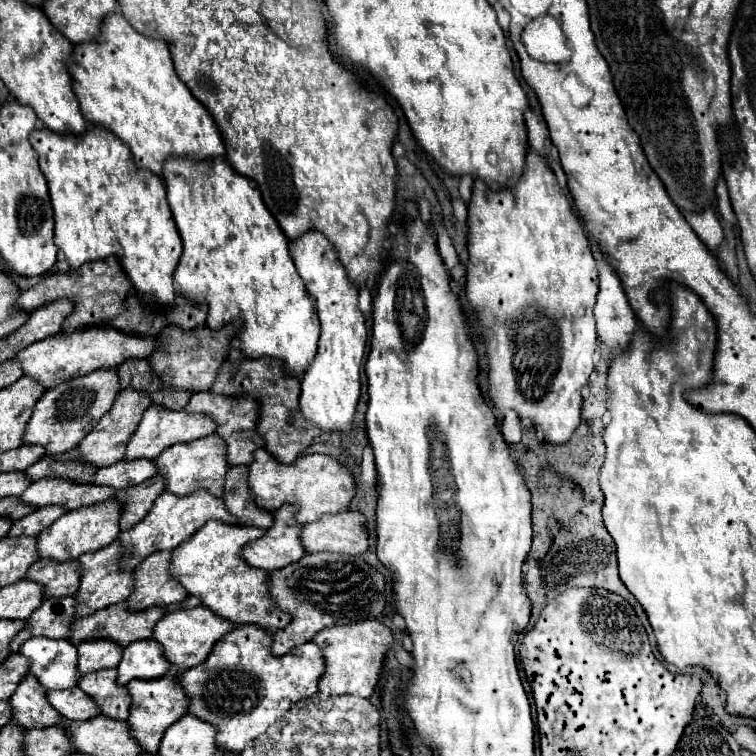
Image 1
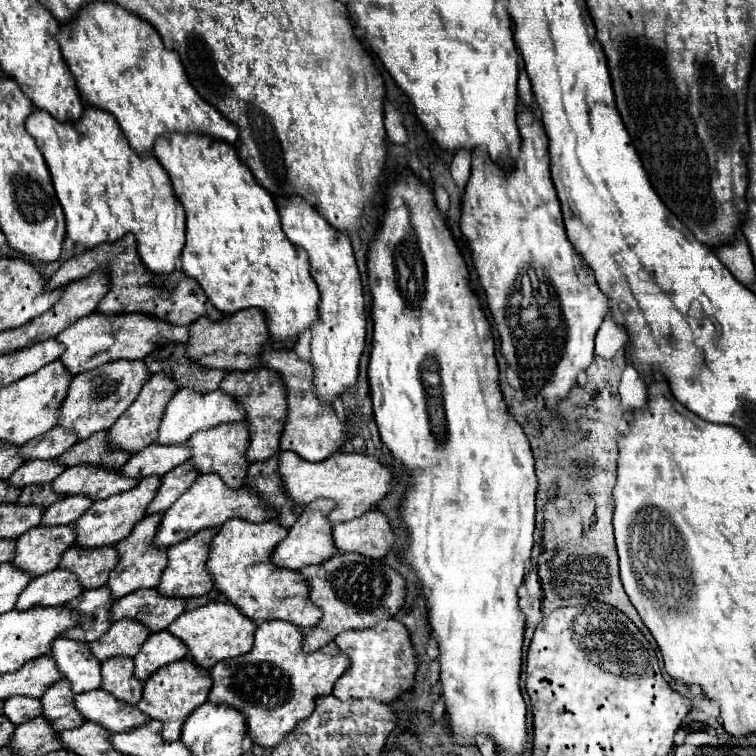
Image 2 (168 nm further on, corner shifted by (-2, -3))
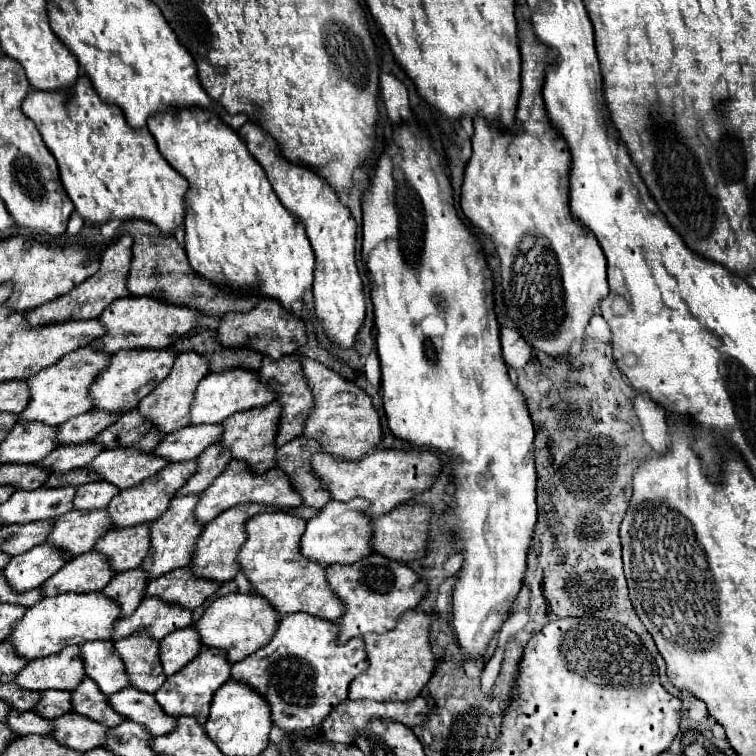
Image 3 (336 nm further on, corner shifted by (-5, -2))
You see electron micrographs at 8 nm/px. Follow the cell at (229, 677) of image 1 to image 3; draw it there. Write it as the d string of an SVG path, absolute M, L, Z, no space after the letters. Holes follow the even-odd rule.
M291 613L279 619L279 627L265 647L261 647L247 659L231 665L231 679L241 681L249 685L251 689L255 689L269 703L273 725L283 729L287 735L291 735L291 733L321 725L321 721L329 715L331 707L347 699L349 683L359 673L363 673L365 667L367 667L367 655L365 655L361 639L351 639L339 645L335 623L313 617L309 613Z

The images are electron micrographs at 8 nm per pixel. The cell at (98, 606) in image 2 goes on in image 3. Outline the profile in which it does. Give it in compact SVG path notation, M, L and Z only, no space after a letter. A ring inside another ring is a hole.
M133 569L133 571L117 573L101 593L109 595L109 599L113 599L121 607L121 615L119 617L125 619L141 603L145 585L147 585L145 573L141 569Z

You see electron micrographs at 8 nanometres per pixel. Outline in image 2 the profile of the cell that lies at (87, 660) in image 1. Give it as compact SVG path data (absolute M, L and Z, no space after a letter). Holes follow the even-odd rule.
M122 620L114 622L102 638L90 642L90 648L100 662L112 656L136 656L148 636L150 628L142 626L142 622Z

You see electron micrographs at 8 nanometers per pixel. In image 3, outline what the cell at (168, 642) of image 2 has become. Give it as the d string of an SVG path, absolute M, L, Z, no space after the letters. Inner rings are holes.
M185 627L169 633L159 645L163 675L177 673L199 653L199 649L201 649L201 641L193 627Z

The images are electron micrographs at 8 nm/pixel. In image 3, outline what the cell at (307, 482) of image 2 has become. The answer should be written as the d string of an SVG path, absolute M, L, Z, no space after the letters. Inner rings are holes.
M375 449L357 461L333 459L323 453L315 453L311 457L311 469L319 477L321 485L329 491L331 499L349 501L353 497L363 497L369 501L369 509L365 511L369 517L379 517L389 513L399 503L413 499L417 493L431 487L435 481L441 461L435 453L429 451L395 451L395 449Z

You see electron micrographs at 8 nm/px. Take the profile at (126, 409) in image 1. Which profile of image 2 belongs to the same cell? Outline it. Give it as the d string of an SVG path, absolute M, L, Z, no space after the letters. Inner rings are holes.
M154 374L142 388L140 396L136 398L136 402L126 410L126 414L122 414L122 418L118 418L118 422L114 422L114 426L110 428L110 444L114 448L124 448L132 454L140 452L144 446L150 446L156 438L158 438L158 426L164 414L166 404L170 402L170 398L178 392L178 384L174 382L174 378L170 378L170 374Z

